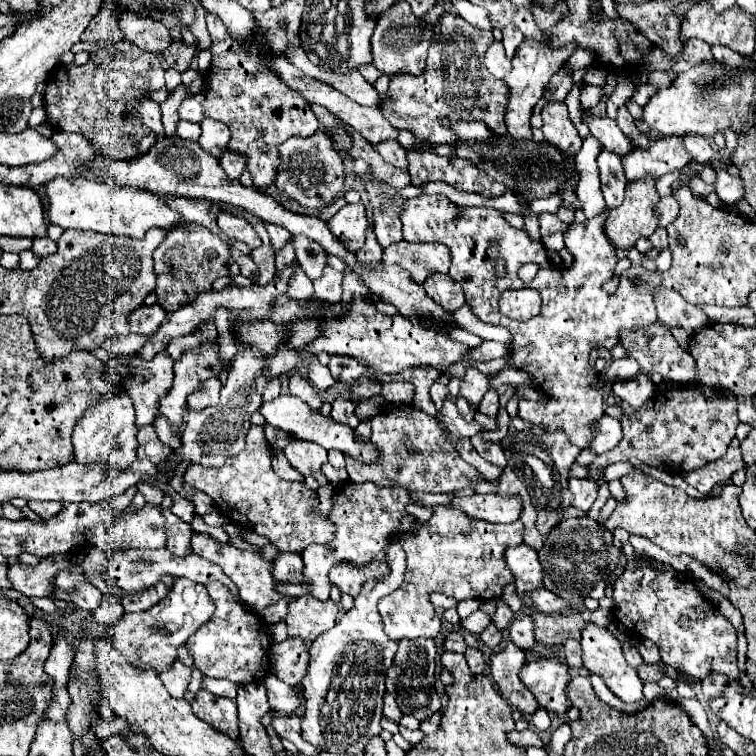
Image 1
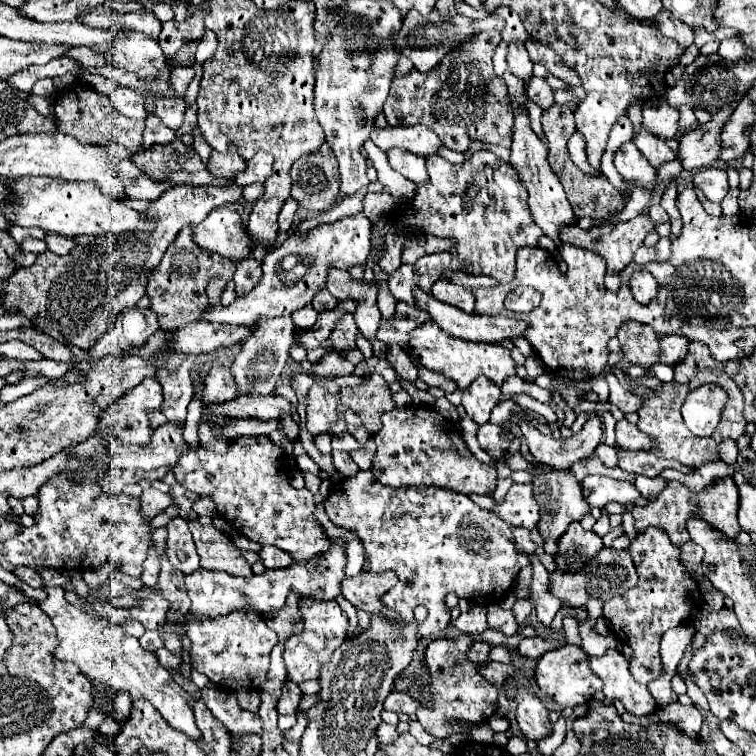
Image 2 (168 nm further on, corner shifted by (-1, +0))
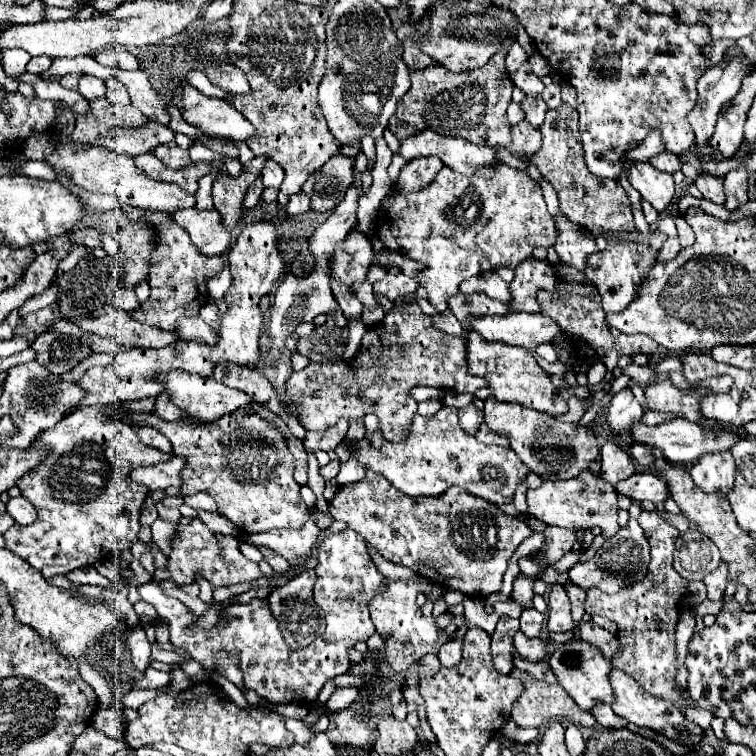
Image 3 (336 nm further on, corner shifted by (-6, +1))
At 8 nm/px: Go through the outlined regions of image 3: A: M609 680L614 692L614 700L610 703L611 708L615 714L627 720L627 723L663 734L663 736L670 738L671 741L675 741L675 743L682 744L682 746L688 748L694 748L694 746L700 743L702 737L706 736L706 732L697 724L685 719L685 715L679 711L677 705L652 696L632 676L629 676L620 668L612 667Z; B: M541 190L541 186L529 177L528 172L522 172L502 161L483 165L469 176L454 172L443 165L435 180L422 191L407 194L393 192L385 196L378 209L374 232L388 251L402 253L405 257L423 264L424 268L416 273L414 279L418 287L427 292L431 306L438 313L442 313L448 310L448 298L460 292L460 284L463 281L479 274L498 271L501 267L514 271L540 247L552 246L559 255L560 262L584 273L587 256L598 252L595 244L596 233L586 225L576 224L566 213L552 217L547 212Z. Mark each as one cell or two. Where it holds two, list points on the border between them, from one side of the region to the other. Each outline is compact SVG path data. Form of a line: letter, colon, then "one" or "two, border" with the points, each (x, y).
A: one
B: two, border (552, 217), (555, 227), (553, 246)

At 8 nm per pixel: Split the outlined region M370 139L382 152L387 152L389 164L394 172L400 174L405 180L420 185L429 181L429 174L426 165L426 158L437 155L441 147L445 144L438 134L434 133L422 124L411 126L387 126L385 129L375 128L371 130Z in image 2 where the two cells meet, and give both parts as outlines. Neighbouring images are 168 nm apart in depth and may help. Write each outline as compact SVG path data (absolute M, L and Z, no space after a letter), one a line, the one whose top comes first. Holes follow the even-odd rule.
M422 124L375 128L371 130L370 139L382 152L397 148L424 158L437 155L439 149L445 147L438 134Z
M393 148L390 152L387 152L387 156L390 167L394 169L394 172L405 178L405 180L416 185L429 181L426 158L397 148Z

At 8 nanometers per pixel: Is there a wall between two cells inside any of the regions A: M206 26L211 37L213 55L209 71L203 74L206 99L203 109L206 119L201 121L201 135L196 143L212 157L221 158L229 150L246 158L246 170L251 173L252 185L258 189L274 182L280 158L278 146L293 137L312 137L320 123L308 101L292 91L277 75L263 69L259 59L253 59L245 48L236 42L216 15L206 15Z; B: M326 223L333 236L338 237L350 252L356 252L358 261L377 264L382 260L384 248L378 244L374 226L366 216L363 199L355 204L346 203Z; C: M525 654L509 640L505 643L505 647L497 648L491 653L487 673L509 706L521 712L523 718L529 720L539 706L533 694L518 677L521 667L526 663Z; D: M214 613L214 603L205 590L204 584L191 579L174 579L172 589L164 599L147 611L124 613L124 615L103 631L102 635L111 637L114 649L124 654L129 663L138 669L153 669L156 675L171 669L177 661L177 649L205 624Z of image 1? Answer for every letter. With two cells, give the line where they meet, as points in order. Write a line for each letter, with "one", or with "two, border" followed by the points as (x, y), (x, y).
A: two, border (206, 118), (218, 119), (228, 128), (230, 136), (226, 145), (227, 149)
B: two, border (370, 224), (365, 229), (364, 243), (356, 252)
C: one
D: one

